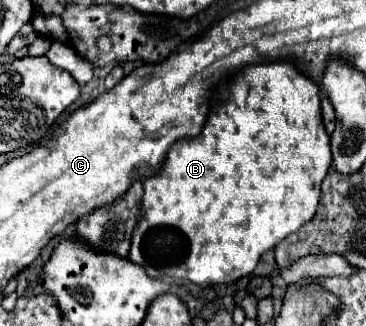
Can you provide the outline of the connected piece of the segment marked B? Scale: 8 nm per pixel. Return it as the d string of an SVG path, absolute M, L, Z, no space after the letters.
M260 63L260 67L244 67L228 87L224 87L224 93L220 91L220 103L212 107L208 113L208 119L196 135L196 139L178 139L170 149L168 155L154 175L144 179L144 197L142 197L142 217L134 229L132 235L132 247L130 247L130 261L144 267L144 271L154 279L174 279L176 275L184 275L184 279L196 283L196 285L222 285L222 283L234 283L240 277L246 277L254 271L264 251L274 249L282 239L286 239L290 233L296 233L306 221L312 219L316 213L316 205L320 201L320 183L326 177L332 163L330 155L330 137L322 125L320 115L320 87L318 83L312 83L306 75L300 75L292 63Z

